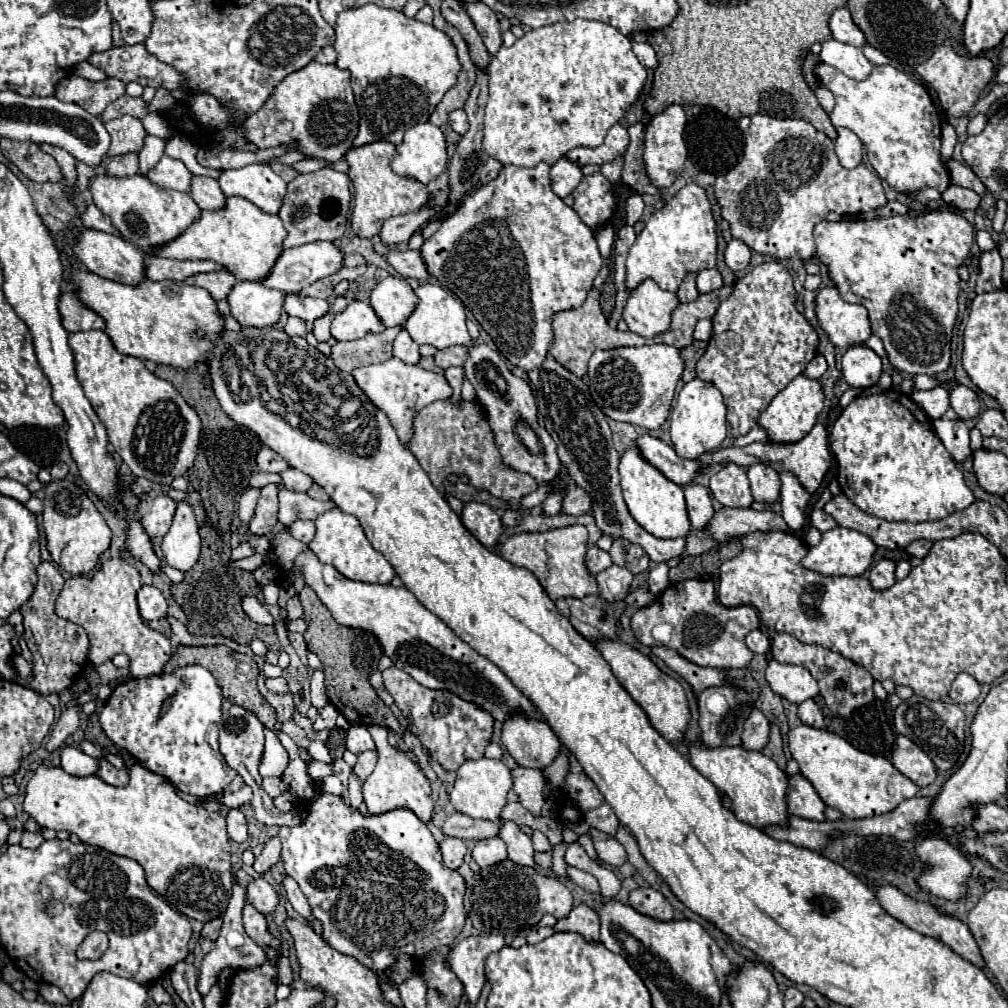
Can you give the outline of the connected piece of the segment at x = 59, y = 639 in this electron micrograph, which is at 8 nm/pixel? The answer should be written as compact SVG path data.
M42 562L38 566L38 584L32 598L20 608L24 616L24 640L32 652L32 682L28 688L36 690L42 696L62 694L72 686L84 667L88 664L88 636L86 630L78 624L62 620L54 608L56 600L62 592L64 578L50 562Z

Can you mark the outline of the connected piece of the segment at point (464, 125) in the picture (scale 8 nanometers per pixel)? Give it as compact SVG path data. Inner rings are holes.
M452 110L452 112L448 114L448 124L450 124L450 128L452 128L454 132L458 132L460 136L464 136L464 134L468 132L468 128L470 128L470 122L468 122L468 116L466 116L464 110Z

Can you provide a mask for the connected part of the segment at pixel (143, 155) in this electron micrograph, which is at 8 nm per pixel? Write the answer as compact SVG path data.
M146 136L144 148L140 150L140 172L146 174L164 154L168 138L158 138L158 136Z

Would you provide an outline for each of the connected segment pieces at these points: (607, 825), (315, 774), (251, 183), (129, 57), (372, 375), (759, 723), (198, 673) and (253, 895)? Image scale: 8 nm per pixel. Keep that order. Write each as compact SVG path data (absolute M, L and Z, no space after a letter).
M600 806L584 814L584 821L591 827L597 828L609 835L614 836L620 826L616 814L610 806Z
M312 760L312 762L308 764L308 774L310 774L312 780L322 780L322 778L326 778L326 776L332 774L332 768L330 768L328 764L324 764L324 762Z
M268 164L222 170L218 184L226 196L246 198L268 214L276 214L280 210L286 194L286 182Z
M144 44L110 48L106 52L92 54L88 62L104 70L110 78L118 78L126 84L138 82L152 88L182 90L182 76L172 66L148 54Z
M388 358L386 362L380 364L356 368L352 376L356 384L364 390L364 394L390 418L390 424L394 426L402 444L408 444L408 440L412 438L412 416L416 410L432 404L434 400L452 396L452 388L442 374L424 370L420 366L404 364L398 358Z
M752 710L750 718L744 724L742 748L756 750L756 752L764 750L764 746L768 744L768 734L770 734L770 722L760 710Z
M184 666L170 674L120 684L100 712L100 726L118 750L126 750L150 772L168 778L186 794L206 796L222 792L236 776L234 770L228 776L218 748L222 700L222 690L206 668Z
M256 878L250 882L246 890L246 900L250 900L254 908L262 914L272 914L280 902L276 888L268 884L264 878Z

